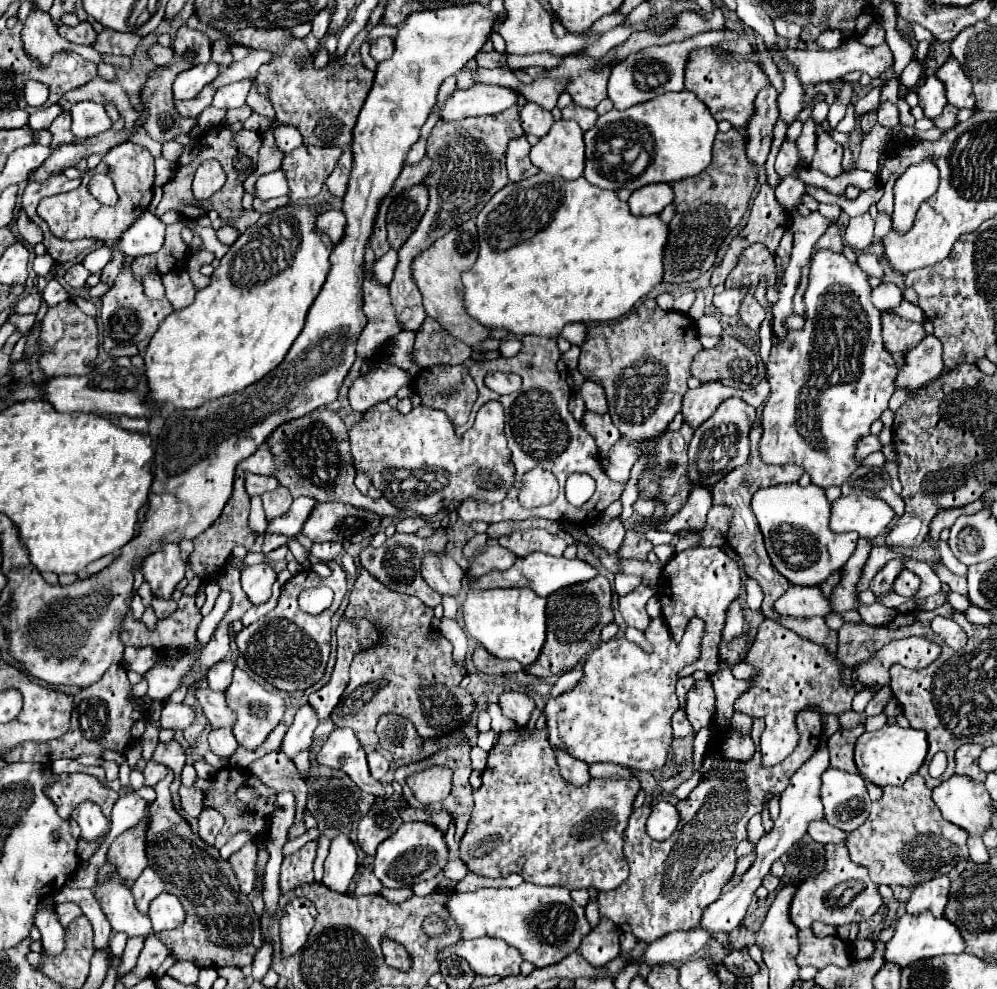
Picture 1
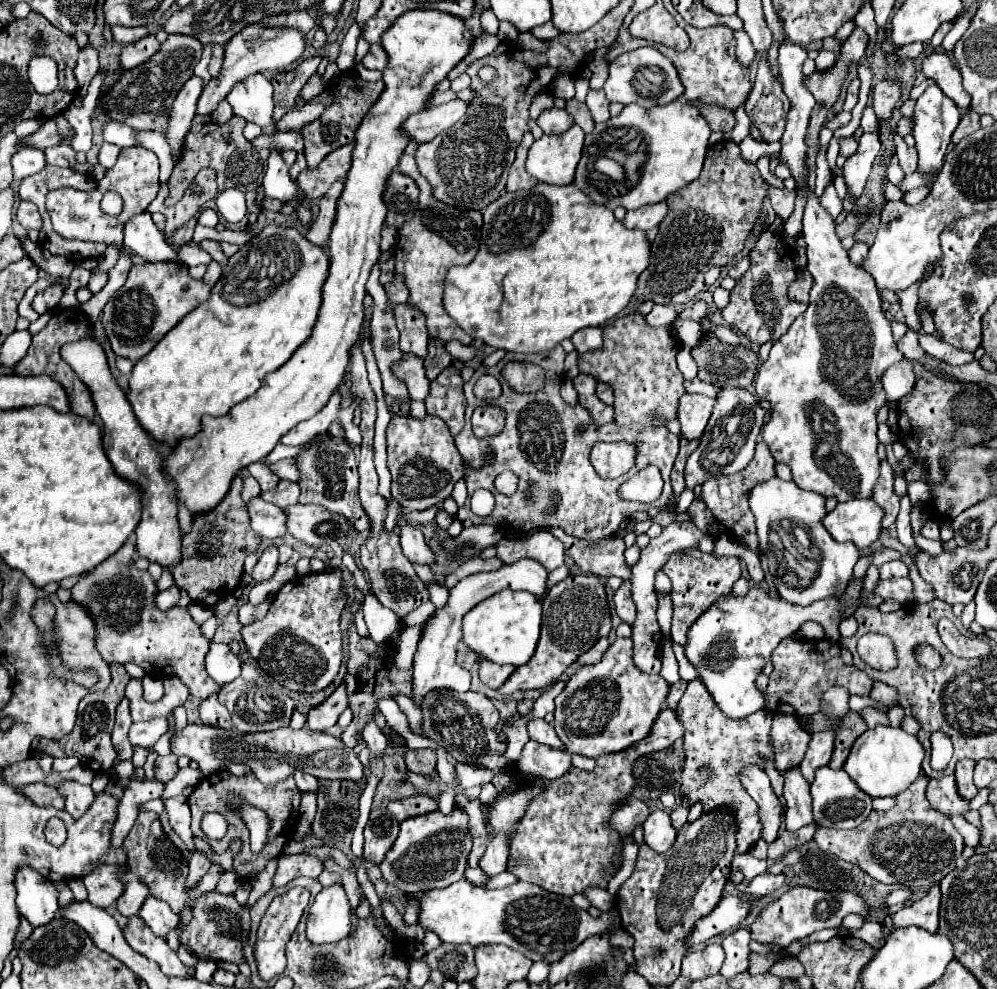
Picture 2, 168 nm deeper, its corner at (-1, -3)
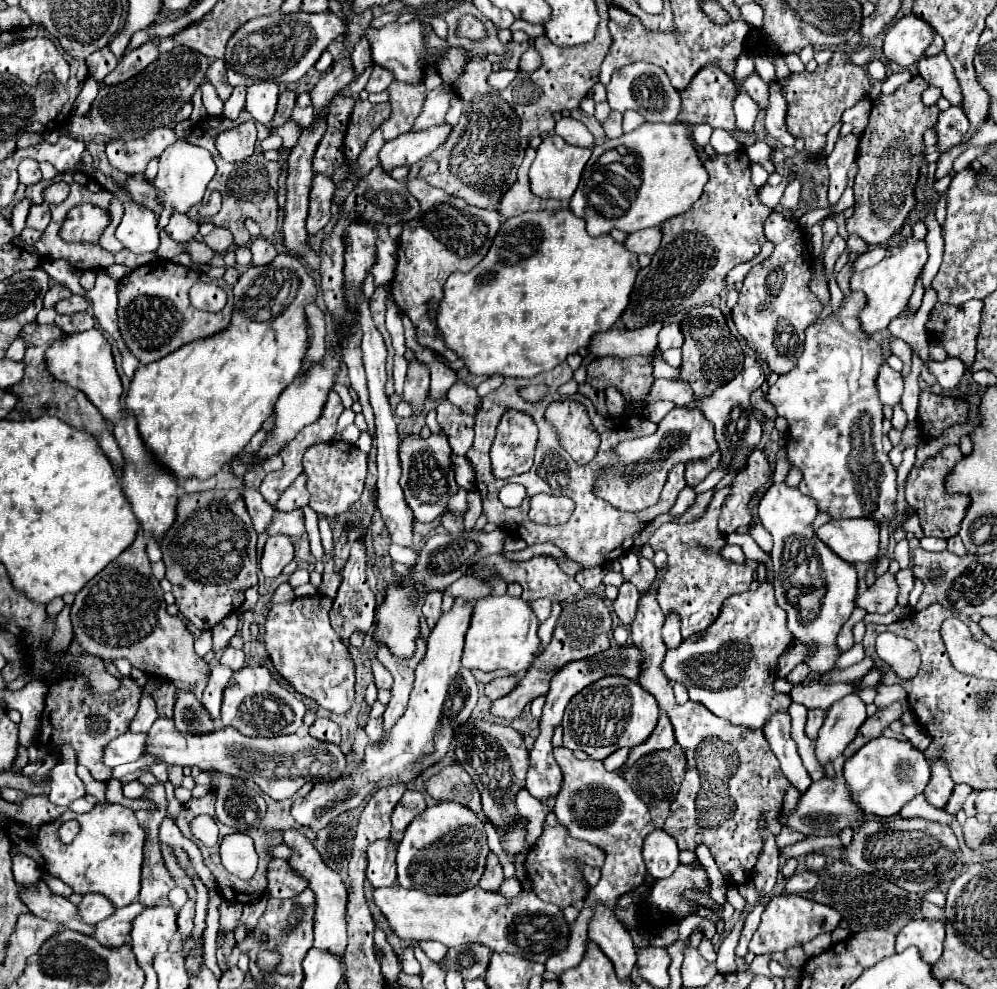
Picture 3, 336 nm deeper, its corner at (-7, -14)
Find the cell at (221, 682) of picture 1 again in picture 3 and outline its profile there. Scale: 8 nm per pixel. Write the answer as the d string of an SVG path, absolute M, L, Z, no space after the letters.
M225 649L223 651L223 655L221 655L221 659L219 659L219 663L221 665L227 665L227 667L231 667L233 671L239 671L241 667L243 667L243 663L245 663L245 657L243 657L243 651L239 651L239 649Z

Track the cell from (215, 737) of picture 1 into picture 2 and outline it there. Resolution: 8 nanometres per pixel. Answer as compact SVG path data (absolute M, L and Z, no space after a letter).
M209 696L205 700L201 700L199 704L199 714L201 714L201 720L203 724L215 724L219 728L233 728L231 724L231 714L227 712L227 708L223 704L219 704L217 696Z

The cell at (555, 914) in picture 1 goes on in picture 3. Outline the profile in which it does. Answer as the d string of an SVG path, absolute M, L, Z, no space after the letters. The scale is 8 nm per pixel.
M391 885L385 889L375 889L375 903L381 909L381 913L387 917L395 935L403 941L439 941L447 949L469 945L469 943L481 943L495 953L525 955L525 959L533 959L537 963L547 963L549 955L557 955L559 951L563 951L567 947L569 933L571 933L571 927L557 905L545 903L537 899L533 891L525 891L525 889L517 897L507 899L499 893L485 891L481 887L473 887L459 895L425 895L423 891L417 891L417 889L409 891L399 885Z

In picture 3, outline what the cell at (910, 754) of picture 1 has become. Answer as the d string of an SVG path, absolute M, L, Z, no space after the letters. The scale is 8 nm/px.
M877 737L867 745L863 745L851 759L845 761L843 771L855 801L859 801L859 805L867 815L877 817L897 815L907 801L923 793L931 777L931 767L917 747L913 747L909 741L887 737Z

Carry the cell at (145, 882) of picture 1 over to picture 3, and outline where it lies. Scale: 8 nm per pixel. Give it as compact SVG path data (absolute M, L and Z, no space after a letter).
M139 901L129 903L129 907L115 909L115 913L95 925L95 939L105 947L121 947L129 939L133 919L143 911Z

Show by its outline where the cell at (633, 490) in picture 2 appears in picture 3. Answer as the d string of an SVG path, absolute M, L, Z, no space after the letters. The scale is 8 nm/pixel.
M675 407L661 419L659 429L653 435L629 439L615 447L621 457L621 463L605 477L599 477L595 493L621 511L643 511L659 501L667 471L673 465L709 457L715 449L717 441L713 437L713 423L709 423L709 419L701 415L701 411Z

